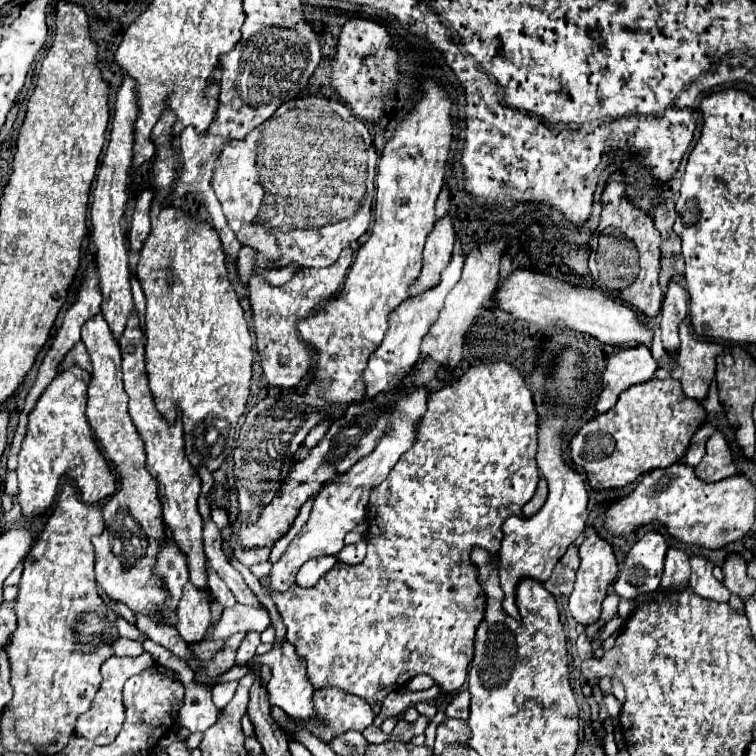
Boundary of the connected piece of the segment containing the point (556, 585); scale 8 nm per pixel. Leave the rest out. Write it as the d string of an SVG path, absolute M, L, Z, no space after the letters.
M569 545L567 553L555 565L553 575L549 577L549 581L543 583L545 589L551 595L569 595L573 591L577 569L579 569L579 553L577 553L577 547L575 545Z

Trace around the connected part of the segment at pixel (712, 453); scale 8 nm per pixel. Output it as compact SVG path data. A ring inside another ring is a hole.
M721 433L711 435L707 441L707 451L701 459L701 463L695 467L695 475L707 483L721 481L735 475L735 457L729 451L727 441Z

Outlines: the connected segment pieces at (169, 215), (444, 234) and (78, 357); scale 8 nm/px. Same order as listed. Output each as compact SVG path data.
M165 111L159 123L153 127L153 143L157 145L157 161L153 165L153 187L155 201L151 207L151 233L141 249L141 259L137 265L137 277L147 299L147 325L145 325L145 359L147 359L147 379L149 389L155 399L157 411L165 421L175 423L177 417L183 421L185 455L195 471L205 467L207 471L217 471L221 463L233 453L235 427L239 417L245 413L245 403L251 387L251 365L253 365L253 339L245 321L245 313L239 305L237 293L227 279L225 255L221 249L219 235L207 223L195 223L183 211L175 207L159 207L169 195L173 181L177 179L179 151L173 149L171 125L175 115Z
M445 215L441 221L435 223L435 229L427 237L423 251L423 269L409 289L409 299L421 295L425 289L433 289L433 285L441 281L441 271L445 269L445 265L449 265L453 255L453 241L453 221L451 215Z
M77 343L65 357L65 361L61 363L61 369L69 369L69 367L81 367L85 371L91 373L91 365L89 365L89 353L85 349L83 343Z

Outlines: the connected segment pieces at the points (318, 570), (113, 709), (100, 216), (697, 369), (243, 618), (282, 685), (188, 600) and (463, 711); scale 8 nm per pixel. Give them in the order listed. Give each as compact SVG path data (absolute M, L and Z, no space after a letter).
M331 555L331 557L321 557L321 559L311 559L311 561L307 561L307 563L299 569L295 583L297 583L299 587L311 587L311 585L315 585L315 583L319 581L319 577L321 577L323 573L327 573L335 563L337 563L337 559L335 559L333 555Z
M143 653L143 655L139 655L139 657L111 657L111 659L107 659L107 661L101 665L101 675L103 675L101 687L99 687L99 691L97 691L93 703L91 703L91 709L89 709L85 715L81 715L81 717L77 719L75 731L77 731L81 737L93 741L95 745L109 745L109 743L113 743L115 737L117 737L117 733L121 731L121 725L123 725L123 719L125 719L125 707L123 707L123 703L121 703L123 683L125 683L129 677L133 677L133 675L137 675L137 673L141 673L141 671L153 667L153 663L155 663L155 661L153 661L153 657L151 657L149 653Z
M125 77L115 103L115 117L111 127L111 139L107 153L103 157L101 169L97 173L97 185L93 189L93 203L91 203L91 223L93 223L93 241L97 247L95 263L99 273L101 285L101 313L113 333L115 339L123 335L125 323L133 311L133 297L131 297L131 275L129 275L129 255L127 255L127 239L121 231L121 217L127 203L127 185L129 185L129 169L131 169L131 155L133 155L133 123L137 119L137 95L135 95L135 81Z
M689 321L681 323L679 335L681 347L677 353L677 363L683 369L683 393L701 403L715 379L715 359L723 353L723 347L719 343L709 343L693 335Z
M237 603L233 609L225 609L221 621L213 625L213 635L209 639L227 639L239 631L263 633L269 627L269 617L263 609Z
M275 643L273 649L267 655L257 655L249 667L253 665L269 665L271 667L271 681L269 681L269 703L273 707L283 709L289 717L297 717L303 721L309 721L313 717L313 707L311 707L311 697L313 697L313 685L305 677L305 663L297 657L295 647L291 643Z
M185 583L183 587L183 597L179 601L177 609L177 631L181 633L183 641L187 643L199 643L201 637L205 637L211 613L211 597L207 591L201 591L193 587L191 583Z
M457 693L451 697L449 705L445 707L445 715L447 717L455 717L455 719L467 719L469 717L469 693Z

